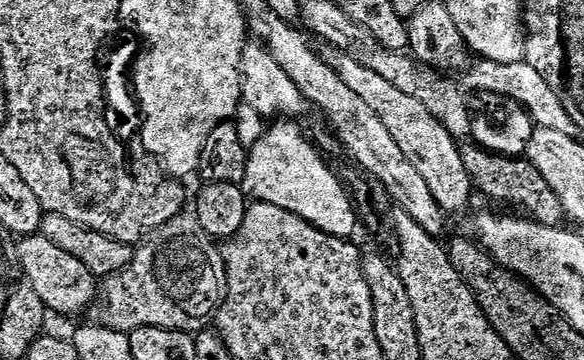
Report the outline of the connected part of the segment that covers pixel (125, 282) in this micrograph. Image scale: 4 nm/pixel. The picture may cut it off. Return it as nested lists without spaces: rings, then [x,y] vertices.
[[[184,212],[169,220],[169,224],[155,231],[142,244],[136,245],[131,262],[118,274],[110,275],[106,282],[107,287],[104,290],[102,287],[101,290],[102,325],[111,330],[120,330],[126,335],[130,335],[131,331],[137,328],[167,328],[194,336],[208,329],[209,323],[223,302],[227,270],[223,267],[220,247],[206,234],[194,213]]]

